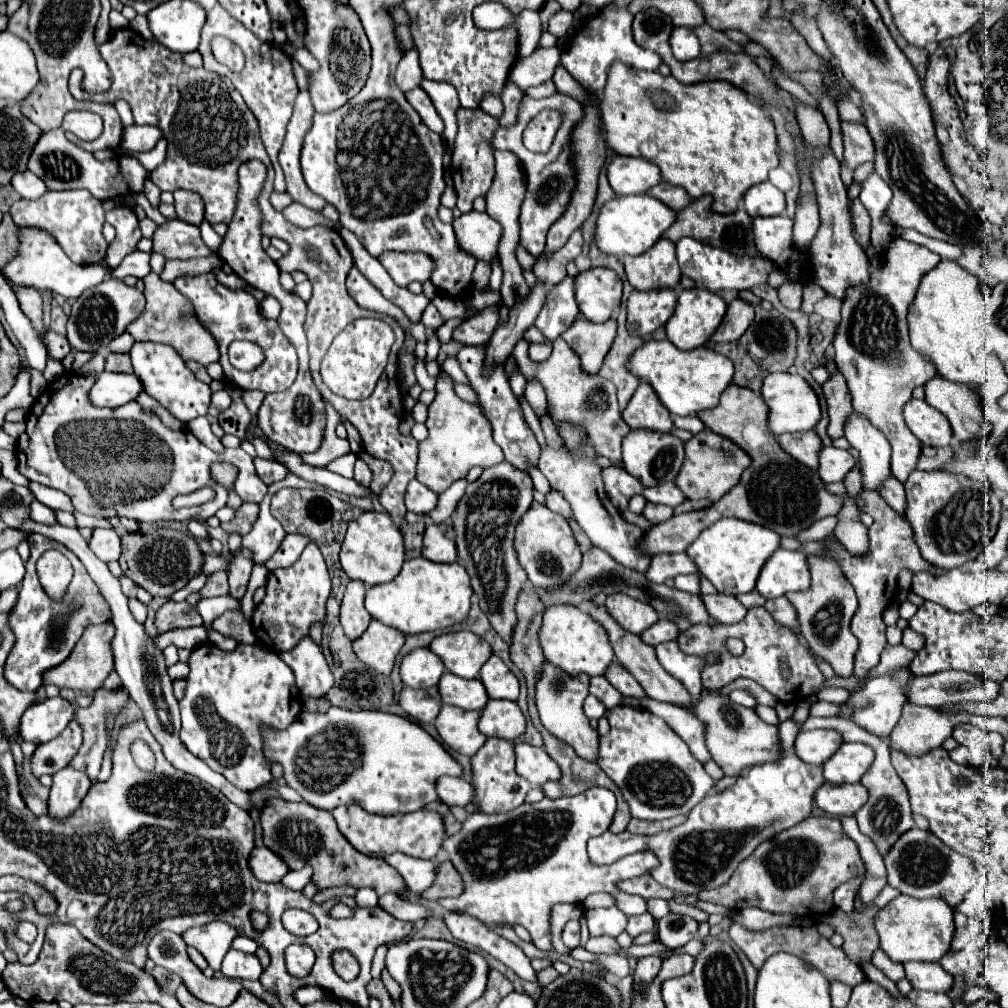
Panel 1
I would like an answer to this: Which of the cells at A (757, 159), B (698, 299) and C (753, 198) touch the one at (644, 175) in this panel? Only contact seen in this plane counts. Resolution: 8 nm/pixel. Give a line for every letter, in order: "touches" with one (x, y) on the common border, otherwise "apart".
A: touches (643, 158)
B: apart
C: apart

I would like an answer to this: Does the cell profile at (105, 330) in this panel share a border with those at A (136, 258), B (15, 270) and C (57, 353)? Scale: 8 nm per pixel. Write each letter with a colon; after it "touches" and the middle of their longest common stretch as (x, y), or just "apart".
A: touches (117, 277)
B: touches (91, 287)
C: touches (68, 342)

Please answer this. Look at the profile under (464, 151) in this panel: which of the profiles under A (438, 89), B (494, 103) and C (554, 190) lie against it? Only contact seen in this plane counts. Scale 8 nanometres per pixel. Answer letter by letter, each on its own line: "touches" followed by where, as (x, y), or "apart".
A: touches (457, 128)
B: touches (488, 113)
C: touches (491, 137)

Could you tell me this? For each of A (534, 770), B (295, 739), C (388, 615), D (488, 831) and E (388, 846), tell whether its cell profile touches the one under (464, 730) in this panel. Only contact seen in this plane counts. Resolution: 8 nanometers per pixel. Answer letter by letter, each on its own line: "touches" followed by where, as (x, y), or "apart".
A: apart
B: touches (445, 747)
C: apart
D: apart
E: apart

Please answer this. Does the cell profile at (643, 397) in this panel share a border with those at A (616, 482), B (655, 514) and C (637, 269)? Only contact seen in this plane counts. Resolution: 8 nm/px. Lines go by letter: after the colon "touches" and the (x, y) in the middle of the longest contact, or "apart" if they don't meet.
A: apart
B: apart
C: apart

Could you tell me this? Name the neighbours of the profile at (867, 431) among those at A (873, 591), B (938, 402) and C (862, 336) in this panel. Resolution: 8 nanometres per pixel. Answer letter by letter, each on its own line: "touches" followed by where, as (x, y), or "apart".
A: touches (869, 488)
B: apart
C: touches (883, 432)

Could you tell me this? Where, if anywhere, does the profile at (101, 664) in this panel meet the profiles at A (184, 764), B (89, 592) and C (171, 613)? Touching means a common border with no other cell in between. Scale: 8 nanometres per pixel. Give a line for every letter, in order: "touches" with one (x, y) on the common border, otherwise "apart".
A: touches (110, 642)
B: touches (72, 648)
C: apart

